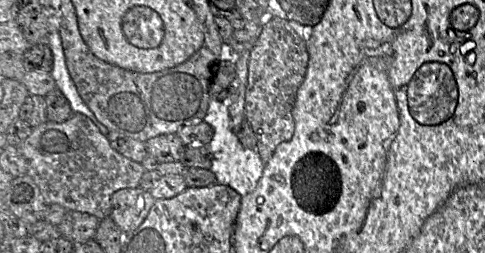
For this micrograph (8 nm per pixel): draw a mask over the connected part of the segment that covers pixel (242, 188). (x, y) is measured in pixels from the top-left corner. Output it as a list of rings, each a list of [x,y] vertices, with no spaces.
[[[211,98],[207,113],[203,119],[214,131],[210,143],[207,145],[213,154],[213,161],[210,170],[216,177],[216,182],[228,185],[241,197],[252,192],[263,175],[264,163],[258,152],[244,148],[233,133],[228,113],[228,107],[216,98]]]

